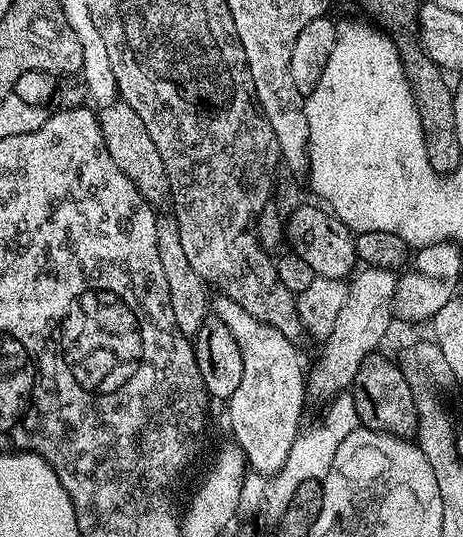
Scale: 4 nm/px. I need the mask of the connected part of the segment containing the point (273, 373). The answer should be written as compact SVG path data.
M225 301L224 307L218 310L220 317L234 332L234 340L238 340L238 348L242 352L242 381L234 396L226 400L228 406L228 422L232 425L235 445L242 448L244 461L256 474L275 476L286 464L286 456L290 456L290 448L294 444L297 434L302 429L300 417L304 414L304 394L306 395L306 370L300 367L300 356L296 352L291 339L282 336L273 326L267 326L254 316L250 316L236 302Z

